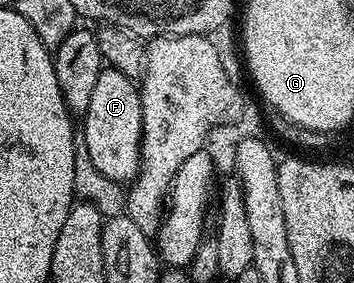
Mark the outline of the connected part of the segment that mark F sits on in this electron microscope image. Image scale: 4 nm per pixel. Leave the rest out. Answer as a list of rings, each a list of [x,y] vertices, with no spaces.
[[[105,66],[98,73],[90,105],[84,110],[84,141],[82,147],[90,155],[95,168],[105,177],[121,185],[131,184],[140,171],[140,142],[142,141],[142,105],[140,88],[131,79]]]

